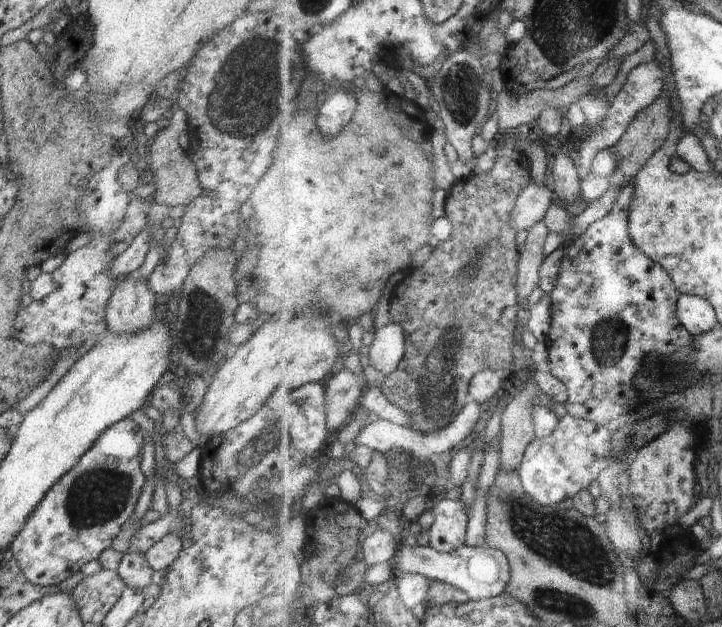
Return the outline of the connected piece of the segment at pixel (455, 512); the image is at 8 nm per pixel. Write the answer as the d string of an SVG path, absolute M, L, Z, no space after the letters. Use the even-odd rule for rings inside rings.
M444 498L434 511L433 527L428 532L428 543L441 552L455 552L467 546L470 512L460 500Z

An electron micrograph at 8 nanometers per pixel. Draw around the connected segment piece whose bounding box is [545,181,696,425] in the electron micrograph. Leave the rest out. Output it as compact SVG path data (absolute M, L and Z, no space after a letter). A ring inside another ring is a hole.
M635 181L624 193L616 208L604 220L596 222L586 236L568 250L568 255L562 257L558 279L550 294L553 301L552 331L545 343L550 350L550 371L568 386L570 397L566 406L569 414L602 425L638 406L638 396L630 396L630 392L636 392L636 380L649 363L660 356L672 356L682 348L695 346L696 338L678 316L682 293L673 277L630 237L630 208L636 195Z

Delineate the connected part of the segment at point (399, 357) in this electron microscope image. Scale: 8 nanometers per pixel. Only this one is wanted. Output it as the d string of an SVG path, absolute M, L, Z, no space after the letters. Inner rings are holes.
M389 323L375 332L376 337L370 347L371 365L387 376L398 370L406 356L408 339L411 337L407 329L402 324Z

